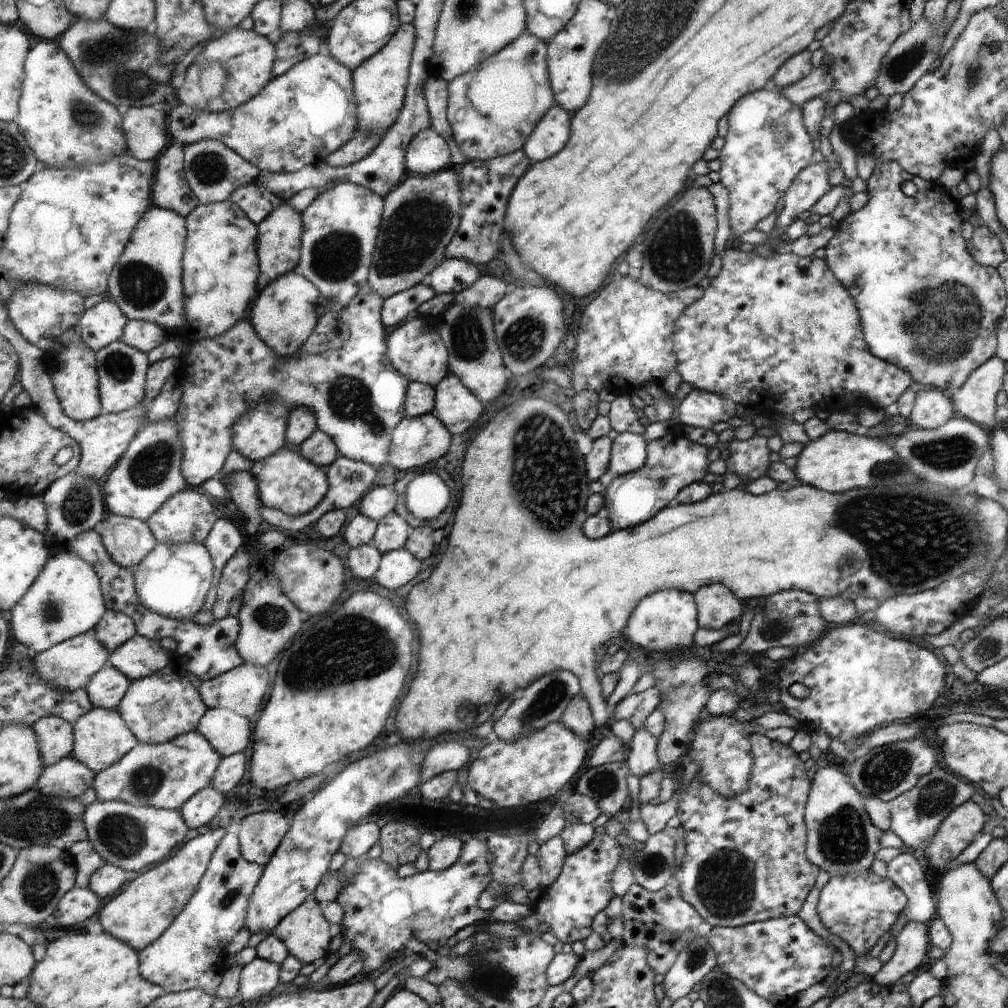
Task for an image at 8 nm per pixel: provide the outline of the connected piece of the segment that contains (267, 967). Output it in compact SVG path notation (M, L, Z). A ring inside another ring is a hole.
M259 956L247 966L243 966L243 978L241 978L241 994L243 1000L263 1000L265 996L271 996L273 990L281 984L281 964L267 962Z

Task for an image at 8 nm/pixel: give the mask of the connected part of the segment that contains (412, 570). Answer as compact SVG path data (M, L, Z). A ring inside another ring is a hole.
M393 550L383 556L383 564L375 576L379 586L385 586L387 590L399 590L407 586L421 570L421 560L405 550Z

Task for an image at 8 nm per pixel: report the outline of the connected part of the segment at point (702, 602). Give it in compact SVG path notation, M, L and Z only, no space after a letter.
M707 584L707 588L699 588L693 596L697 604L697 620L703 628L717 630L741 614L739 600L721 584Z

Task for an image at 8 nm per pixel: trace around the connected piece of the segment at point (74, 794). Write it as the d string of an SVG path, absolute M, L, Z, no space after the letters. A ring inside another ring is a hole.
M67 756L59 760L59 764L45 768L37 788L49 796L59 798L83 798L87 790L95 784L97 772L77 760L75 756Z

